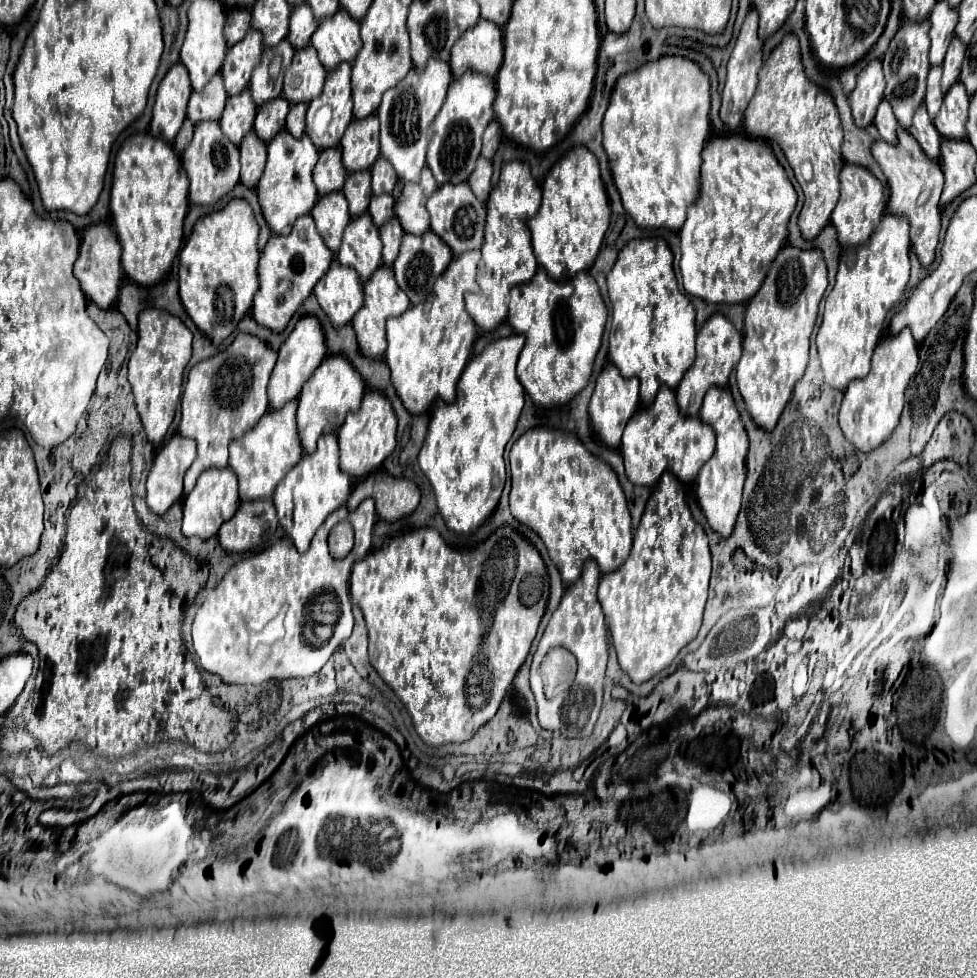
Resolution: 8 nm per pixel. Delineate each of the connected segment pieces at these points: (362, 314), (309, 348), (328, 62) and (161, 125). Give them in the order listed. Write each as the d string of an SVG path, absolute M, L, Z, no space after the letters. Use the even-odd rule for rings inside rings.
M386 265L378 267L378 271L372 275L372 279L364 285L364 293L366 293L364 307L354 315L352 325L354 325L356 335L358 335L360 353L364 357L378 359L386 351L386 319L390 319L394 315L402 315L410 307L410 299L406 297L406 293L394 281L392 267L386 267Z
M312 315L302 317L278 351L278 363L276 363L270 383L268 383L270 407L280 409L288 401L294 401L300 395L304 381L308 381L308 377L316 371L316 367L322 363L324 357L326 357L326 343L324 343L324 333L322 333L318 319Z
M338 9L334 17L326 17L320 21L310 43L318 51L318 59L322 61L324 69L330 71L338 67L342 61L354 61L358 49L362 49L358 29L360 23L352 19L344 9Z
M182 63L174 65L166 77L160 81L150 133L158 139L164 139L166 143L174 143L174 137L178 135L178 129L182 127L186 119L186 103L192 93L190 79L186 73L186 67Z

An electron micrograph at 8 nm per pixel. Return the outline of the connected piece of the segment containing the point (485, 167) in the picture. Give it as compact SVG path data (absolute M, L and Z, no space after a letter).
M484 157L478 159L476 163L476 169L472 171L470 179L468 179L474 195L480 199L480 201L486 201L488 195L490 195L490 189L492 189L492 163Z

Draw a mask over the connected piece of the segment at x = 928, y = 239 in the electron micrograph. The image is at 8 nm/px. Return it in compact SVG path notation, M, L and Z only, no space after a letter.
M904 129L898 131L898 145L890 145L880 139L874 143L872 153L890 185L888 211L908 219L910 247L918 255L922 267L930 267L932 261L936 259L936 245L938 245L938 231L940 231L938 199L944 185L944 173L938 161L928 159L918 147L918 143L914 143L914 137L910 137L910 133Z

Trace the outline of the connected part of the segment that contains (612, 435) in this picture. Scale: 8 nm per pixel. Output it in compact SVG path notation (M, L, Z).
M608 363L602 373L598 375L598 381L596 381L596 389L592 393L592 399L590 399L590 405L588 405L588 413L590 413L590 421L592 421L592 429L594 433L600 437L600 441L612 449L618 449L620 447L620 437L622 437L622 431L626 427L626 423L630 421L630 417L638 411L640 407L640 395L638 395L638 377L634 379L624 379L620 375L618 369L614 369L612 363Z

